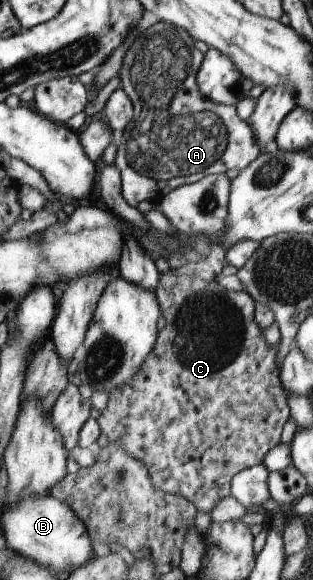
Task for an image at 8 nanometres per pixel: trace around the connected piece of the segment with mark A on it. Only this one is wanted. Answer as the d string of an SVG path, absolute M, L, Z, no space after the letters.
M162 21L152 25L152 27L148 27L148 29L144 30L137 39L138 40L132 45L130 51L128 51L128 55L123 59L118 75L122 83L121 89L129 96L130 102L133 106L133 117L130 124L117 137L118 151L114 163L115 167L121 174L121 195L126 203L134 208L145 200L159 204L165 194L168 194L178 186L195 183L201 178L211 174L225 173L228 169L237 169L239 171L244 170L247 165L254 161L254 159L256 159L261 153L257 138L255 137L253 128L249 125L248 121L243 121L238 117L236 106L216 104L209 98L204 98L201 95L200 89L197 85L197 74L199 66L203 61L203 53L196 49L196 41L180 32L173 24L168 24L167 22Z

